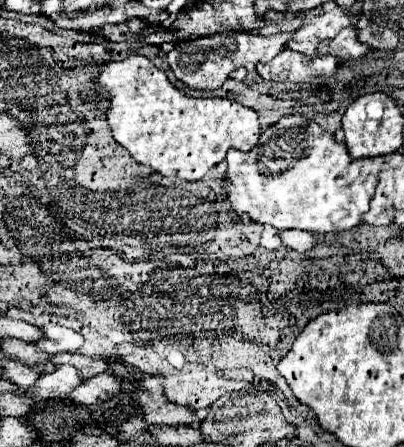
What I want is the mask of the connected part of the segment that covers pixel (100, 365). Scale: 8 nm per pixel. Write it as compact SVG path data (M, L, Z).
M56 353L50 357L52 365L74 365L78 369L78 375L82 379L86 377L94 377L98 373L104 373L108 369L106 361L100 359L92 359L92 357L84 357L84 355L76 355L76 353Z

